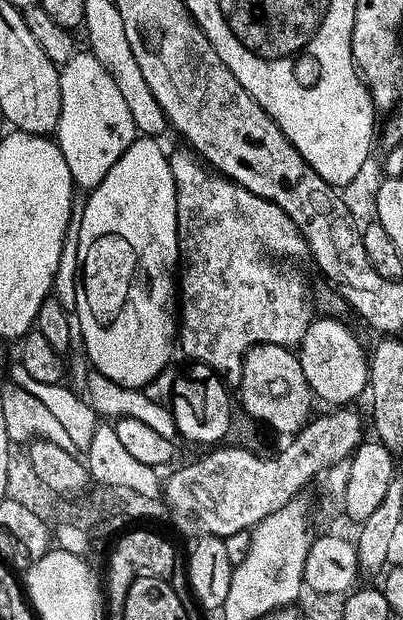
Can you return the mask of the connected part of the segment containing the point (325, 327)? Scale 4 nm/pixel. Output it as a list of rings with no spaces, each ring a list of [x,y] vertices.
[[[319,317],[305,333],[297,351],[301,369],[311,386],[311,394],[316,400],[324,399],[335,409],[355,405],[359,398],[369,391],[369,357],[359,345],[358,339],[343,321],[337,317]]]

